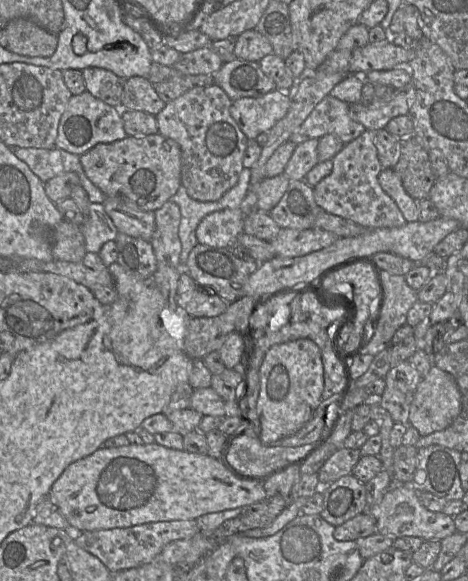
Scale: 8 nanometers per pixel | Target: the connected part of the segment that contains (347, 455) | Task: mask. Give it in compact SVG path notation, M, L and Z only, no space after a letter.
M337 449L317 473L320 486L329 485L343 476L352 474L352 469L360 457L359 449Z

